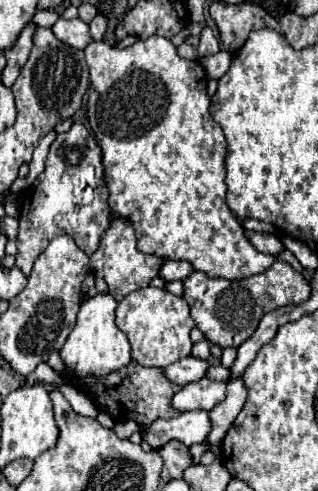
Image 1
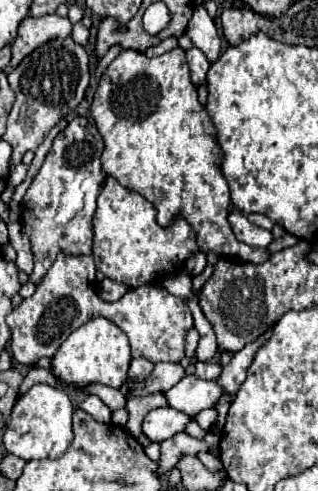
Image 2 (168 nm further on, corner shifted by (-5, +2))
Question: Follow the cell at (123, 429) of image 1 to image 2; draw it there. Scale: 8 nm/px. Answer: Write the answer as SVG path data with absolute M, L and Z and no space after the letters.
M166 406L150 410L142 422L142 432L152 442L162 442L166 438L172 438L178 432L184 432L184 426L190 422L190 416Z

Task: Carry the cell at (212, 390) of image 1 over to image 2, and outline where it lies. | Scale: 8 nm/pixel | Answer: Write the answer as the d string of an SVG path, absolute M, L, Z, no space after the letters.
M194 374L184 376L176 386L166 392L168 404L190 418L206 408L212 408L220 400L220 396L222 388L216 384L216 380L200 380Z

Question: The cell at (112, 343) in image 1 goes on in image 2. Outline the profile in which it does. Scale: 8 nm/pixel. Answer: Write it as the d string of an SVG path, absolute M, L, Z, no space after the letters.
M92 318L90 322L76 328L58 348L52 358L52 374L62 378L64 384L86 388L90 384L106 384L112 388L120 388L126 382L128 366L130 366L130 344L126 334L106 318Z

